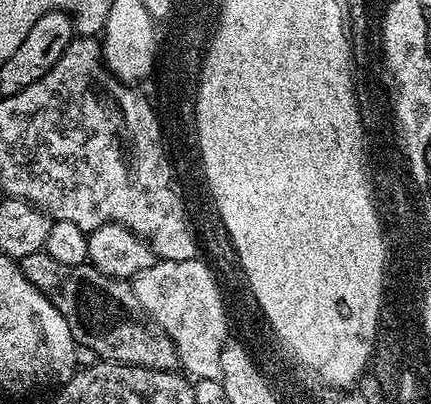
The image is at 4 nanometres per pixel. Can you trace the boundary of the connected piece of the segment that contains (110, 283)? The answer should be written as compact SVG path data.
M43 251L34 255L26 255L19 258L18 264L22 275L58 307L58 315L66 319L70 327L70 335L74 335L77 346L81 349L89 349L96 353L101 361L117 361L123 365L137 365L147 369L171 369L175 370L180 364L174 343L166 334L156 326L156 322L148 316L148 312L138 303L136 292L132 290L131 284L127 280L102 275L90 264L67 265L58 263L58 259L50 259L50 255Z

